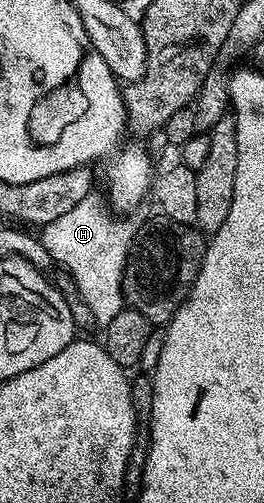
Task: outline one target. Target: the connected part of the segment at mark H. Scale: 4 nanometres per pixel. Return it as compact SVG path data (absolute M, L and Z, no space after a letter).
M85 197L72 207L72 211L60 215L60 219L52 219L52 223L41 226L40 239L51 262L55 266L62 265L58 267L70 273L79 287L80 298L88 303L96 325L105 327L124 308L122 276L130 254L132 229L122 221L113 221L107 206L103 202L102 206L96 197Z

